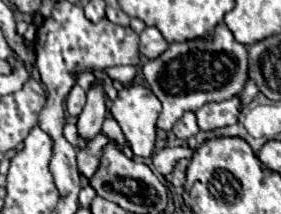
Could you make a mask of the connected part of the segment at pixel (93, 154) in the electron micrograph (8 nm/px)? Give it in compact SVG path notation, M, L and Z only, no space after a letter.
M99 134L95 140L91 140L79 154L77 154L77 168L85 178L91 178L97 168L99 168L99 160L103 154L103 146L107 144L107 136Z

